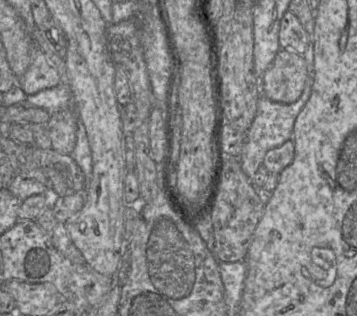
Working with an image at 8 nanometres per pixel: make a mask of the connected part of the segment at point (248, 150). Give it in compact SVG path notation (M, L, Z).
M310 36L310 43L303 57L307 63L308 77L302 95L298 100L291 104L271 101L264 96L261 96L258 100L257 112L250 128L247 130L247 139L240 156L242 170L248 177L253 177L257 169L262 166L264 157L269 150L281 146L288 140L292 140L295 120L307 103L313 88L314 51L312 36Z

